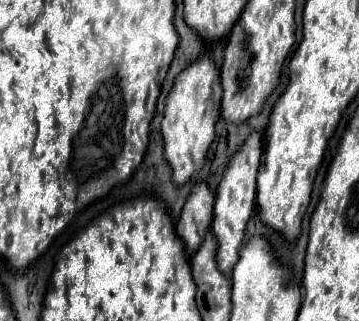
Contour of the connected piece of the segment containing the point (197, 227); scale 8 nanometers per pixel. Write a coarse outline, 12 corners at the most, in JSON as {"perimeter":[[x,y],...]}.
{"perimeter":[[203,180],[183,206],[177,234],[189,254],[211,228],[215,194]]}

